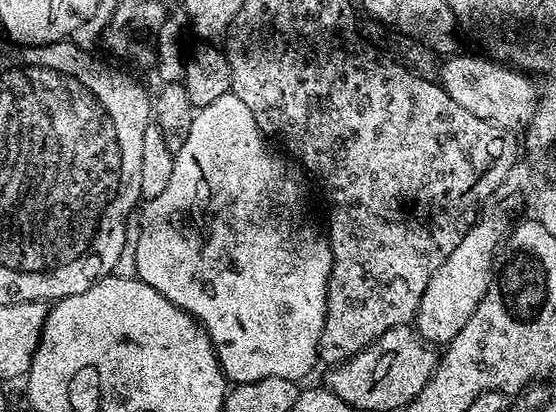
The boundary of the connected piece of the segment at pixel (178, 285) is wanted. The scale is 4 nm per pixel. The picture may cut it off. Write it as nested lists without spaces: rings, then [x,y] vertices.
[[[229,93],[218,97],[214,105],[199,108],[193,114],[190,137],[186,137],[186,145],[182,145],[182,149],[175,152],[172,171],[166,177],[165,183],[168,184],[157,199],[149,201],[144,224],[140,227],[140,236],[136,239],[135,274],[143,283],[158,289],[172,303],[187,311],[193,319],[202,324],[212,339],[212,348],[220,358],[225,378],[233,384],[253,383],[266,377],[282,377],[293,381],[306,378],[311,373],[316,358],[321,358],[320,338],[328,316],[328,283],[332,280],[333,262],[329,236],[322,230],[321,224],[320,227],[316,224],[316,215],[312,212],[311,201],[308,200],[309,180],[301,174],[291,158],[283,154],[272,156],[267,145],[269,146],[264,132],[261,131],[258,121],[254,121],[254,113],[250,113],[249,107],[242,102],[242,97]]]

